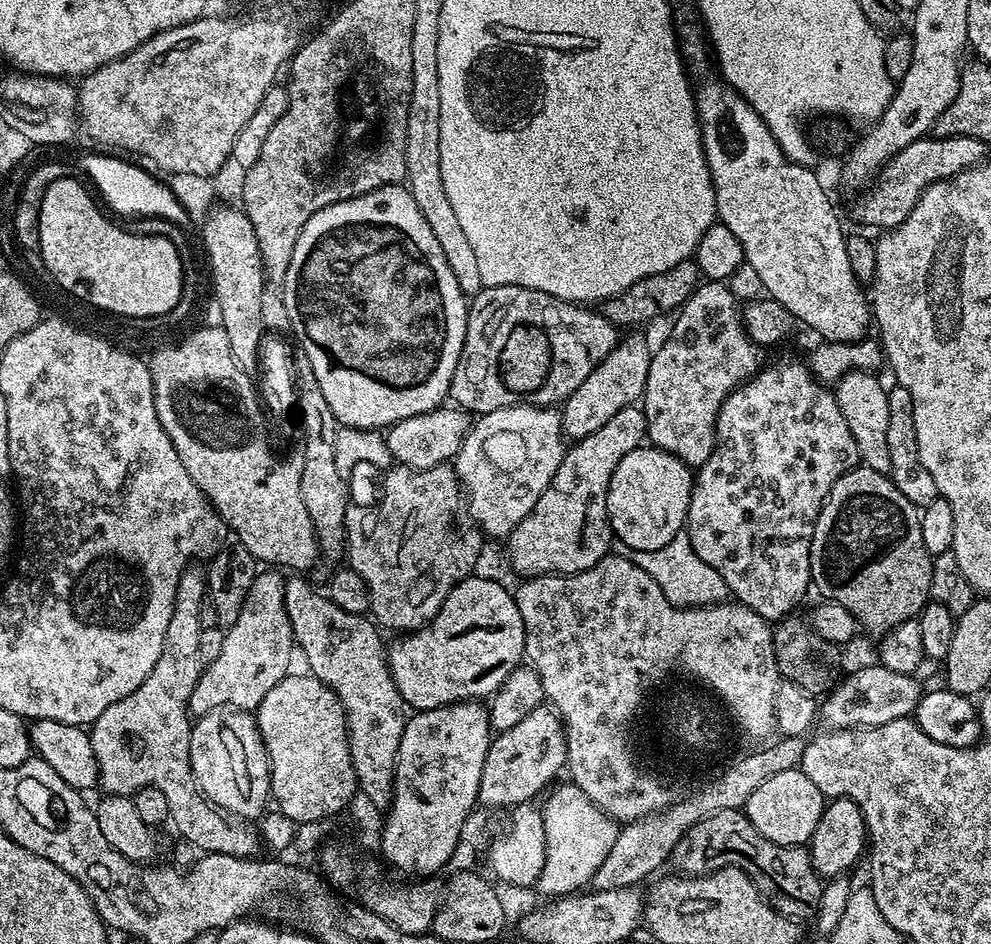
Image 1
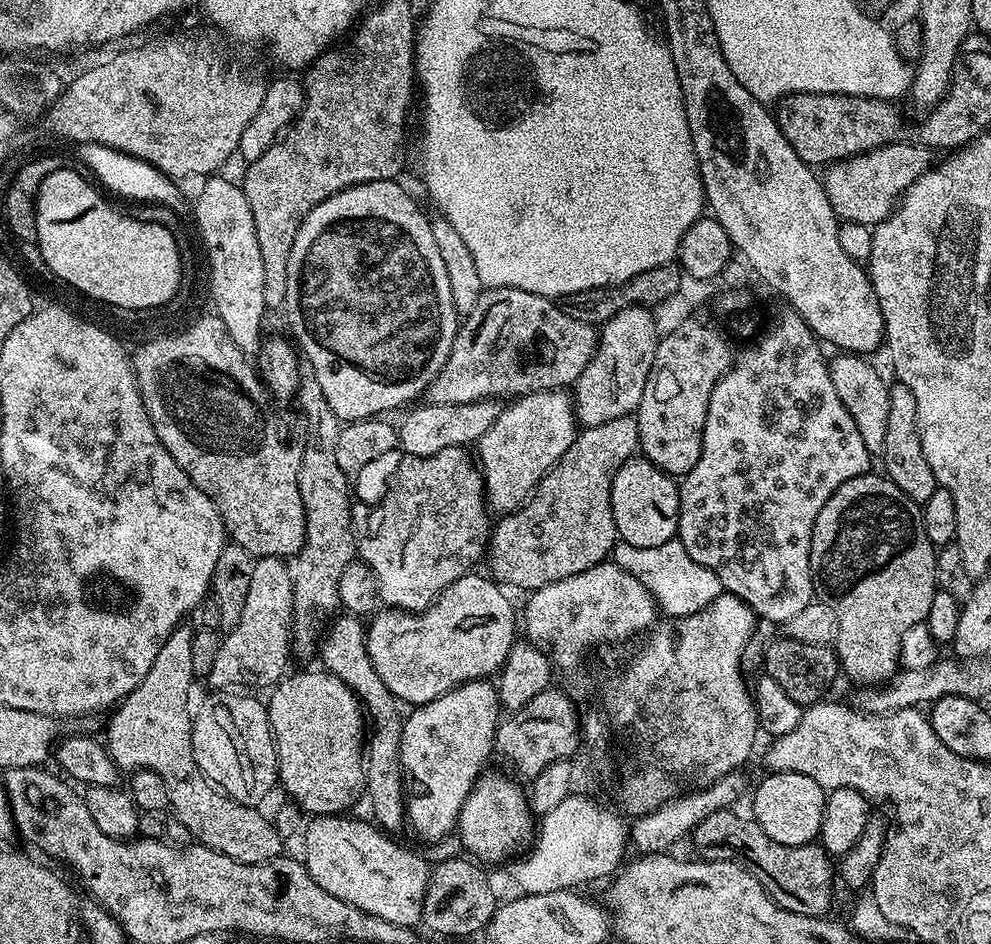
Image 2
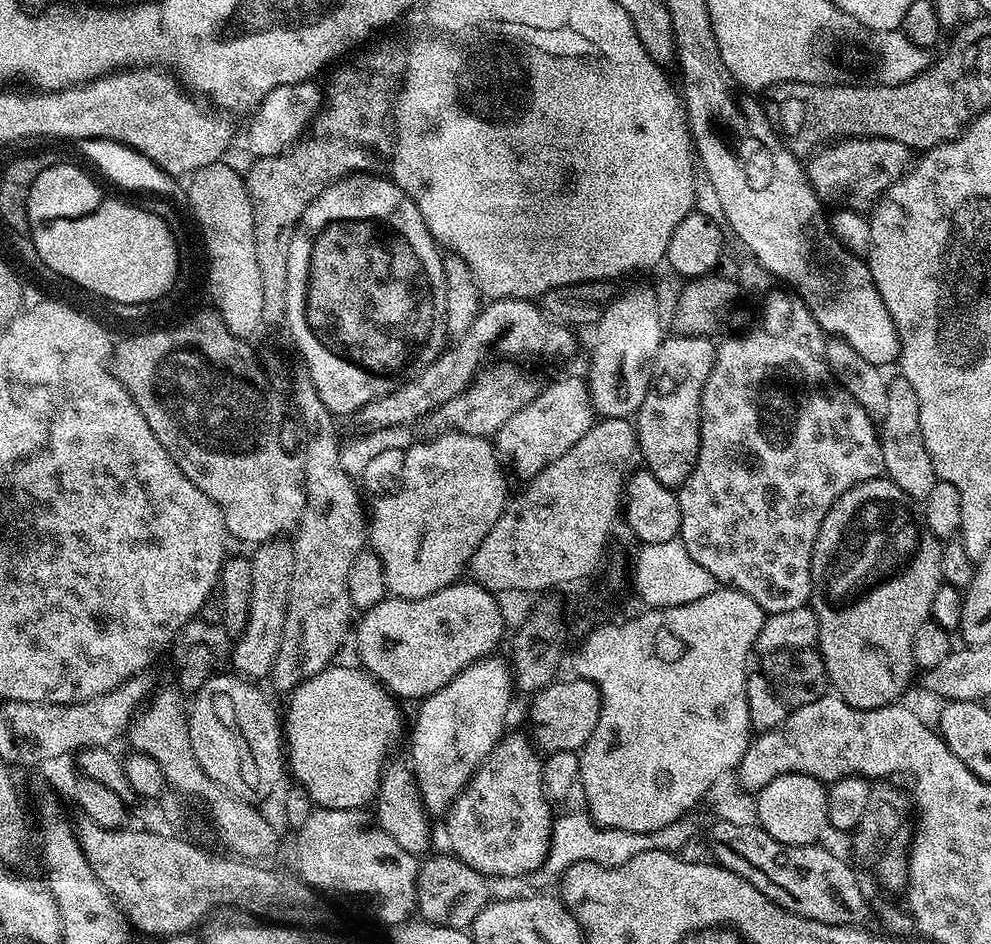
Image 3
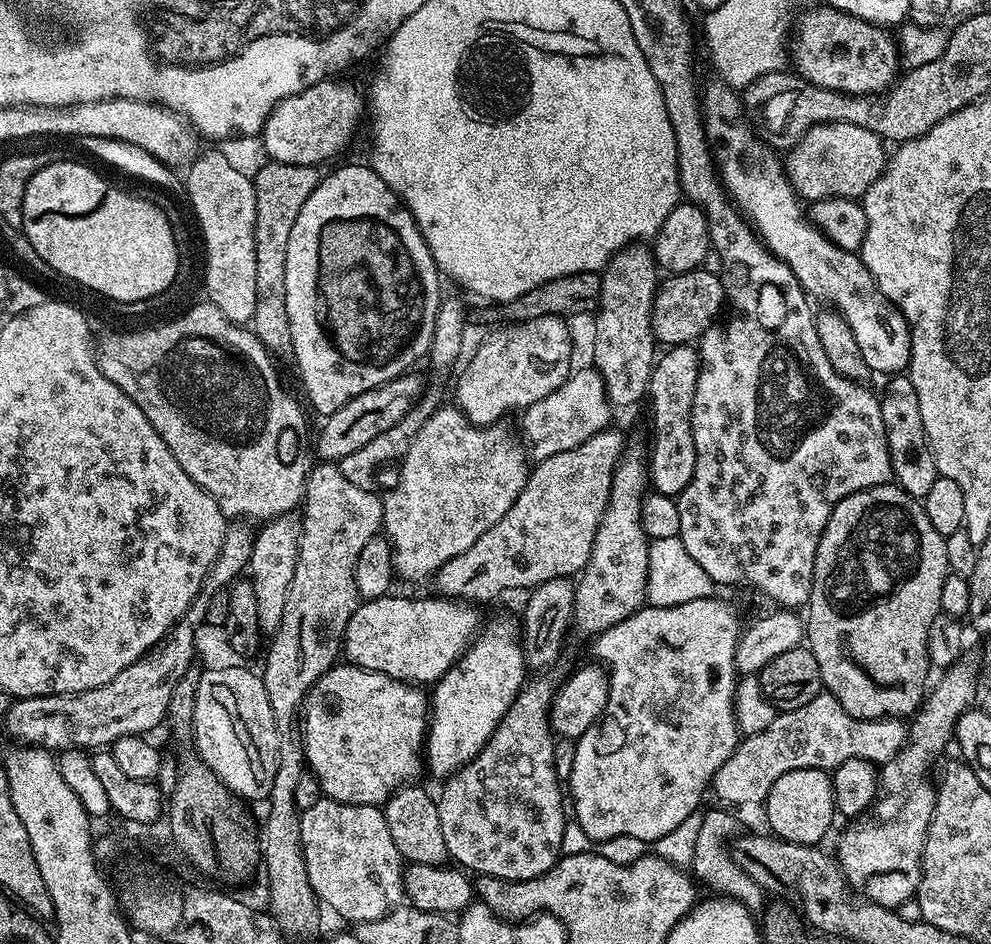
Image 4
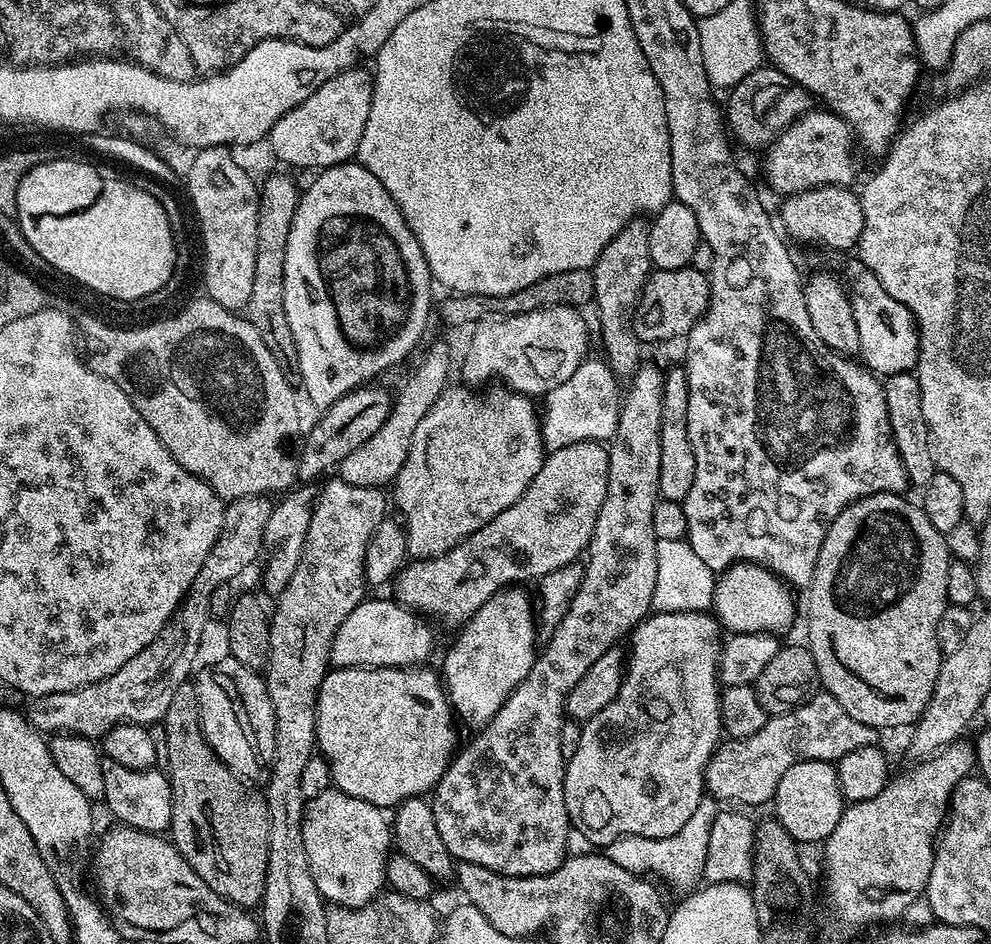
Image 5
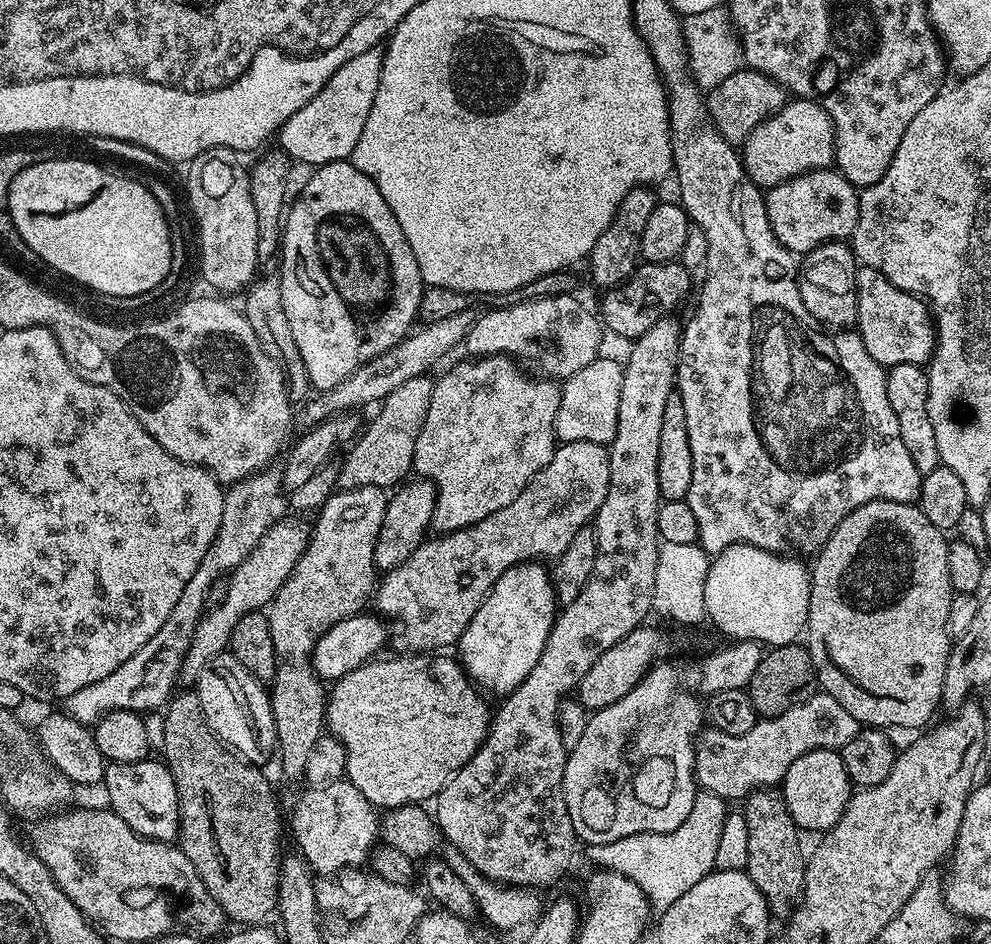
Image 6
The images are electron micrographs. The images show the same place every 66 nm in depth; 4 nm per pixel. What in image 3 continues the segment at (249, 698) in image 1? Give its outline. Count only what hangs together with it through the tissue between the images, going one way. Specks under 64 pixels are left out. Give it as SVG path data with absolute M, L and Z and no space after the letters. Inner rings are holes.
M287 539L267 540L265 544L255 545L253 552L256 553L251 553L250 556L254 570L254 587L250 594L250 618L246 618L246 630L241 636L235 637L233 644L236 645L232 648L231 671L244 678L267 677L271 673L286 626L286 606L290 602L290 582L294 578L294 550Z

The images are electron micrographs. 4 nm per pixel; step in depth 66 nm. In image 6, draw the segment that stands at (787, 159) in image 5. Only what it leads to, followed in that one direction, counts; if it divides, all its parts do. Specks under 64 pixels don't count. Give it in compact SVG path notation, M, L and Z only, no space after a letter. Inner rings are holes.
M789 99L777 112L767 116L742 145L746 174L761 190L773 188L807 172L831 169L835 158L836 131L832 128L830 114L826 114L815 100Z

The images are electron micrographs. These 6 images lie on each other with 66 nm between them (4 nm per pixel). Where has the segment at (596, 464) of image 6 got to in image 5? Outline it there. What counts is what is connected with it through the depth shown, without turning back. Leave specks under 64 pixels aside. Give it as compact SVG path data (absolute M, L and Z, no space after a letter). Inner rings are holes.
M599 440L548 452L518 502L490 518L482 530L441 556L405 563L394 581L395 599L425 618L463 626L500 589L523 585L523 580L538 582L550 570L577 563L592 540L607 481L608 450Z

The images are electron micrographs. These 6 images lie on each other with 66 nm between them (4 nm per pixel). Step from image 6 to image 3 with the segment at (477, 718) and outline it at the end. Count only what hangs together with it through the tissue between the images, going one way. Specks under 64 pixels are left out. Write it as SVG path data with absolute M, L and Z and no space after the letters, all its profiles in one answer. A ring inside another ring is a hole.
M329 666L323 672L314 674L314 678L310 678L306 682L302 682L290 693L292 700L288 704L288 709L282 712L282 739L286 745L286 760L290 765L290 776L292 776L297 785L304 789L306 795L312 799L316 808L333 808L334 810L350 810L351 808L367 809L369 805L375 801L376 791L380 785L380 775L384 772L384 766L389 759L392 747L400 740L400 735L405 735L406 720L404 724L404 716L400 713L401 705L398 703L397 697L393 696L375 676L368 675L367 672L356 668L336 668L337 666Z

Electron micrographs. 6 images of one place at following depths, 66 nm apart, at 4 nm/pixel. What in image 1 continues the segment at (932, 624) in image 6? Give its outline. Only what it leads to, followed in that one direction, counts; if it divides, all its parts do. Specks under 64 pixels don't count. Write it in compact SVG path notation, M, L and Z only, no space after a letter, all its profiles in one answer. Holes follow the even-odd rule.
M866 467L851 468L830 490L818 522L814 526L814 538L810 546L810 570L812 584L821 592L824 600L833 600L857 618L859 627L873 632L876 638L896 628L902 622L915 620L928 603L932 591L932 556L922 542L921 509L906 498L894 486L885 473L875 472Z

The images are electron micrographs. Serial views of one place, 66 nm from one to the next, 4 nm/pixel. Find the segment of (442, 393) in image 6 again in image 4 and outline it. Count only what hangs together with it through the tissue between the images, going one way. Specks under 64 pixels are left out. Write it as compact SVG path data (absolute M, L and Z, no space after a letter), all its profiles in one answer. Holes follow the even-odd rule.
M441 406L422 430L418 430L414 442L410 442L410 450L406 450L398 464L400 485L383 497L382 532L392 546L392 561L399 579L431 581L442 565L450 562L450 558L458 558L458 554L466 554L466 550L514 506L528 481L530 457L521 437L504 426L500 422L487 426L471 424L459 408Z

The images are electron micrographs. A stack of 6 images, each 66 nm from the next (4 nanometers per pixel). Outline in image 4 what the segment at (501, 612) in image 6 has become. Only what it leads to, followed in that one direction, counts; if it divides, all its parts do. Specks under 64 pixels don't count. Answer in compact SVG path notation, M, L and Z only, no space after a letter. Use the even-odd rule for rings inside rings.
M496 616L492 621L485 623L480 632L477 633L475 640L468 645L468 648L458 658L458 662L454 666L450 666L450 670L446 670L446 674L441 680L437 680L430 692L430 719L428 722L428 734L426 737L426 768L432 771L439 778L447 778L454 775L462 766L466 766L478 753L482 750L482 746L486 746L486 742L494 734L494 730L498 726L498 722L502 722L502 718L506 714L506 710L510 710L510 706L516 700L516 694L524 687L526 683L526 665L524 663L524 651L520 645L520 624L512 616Z

